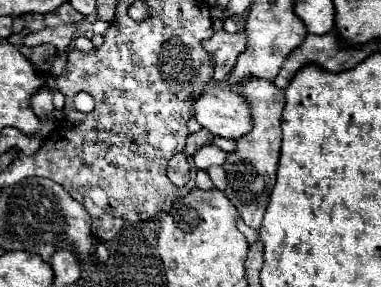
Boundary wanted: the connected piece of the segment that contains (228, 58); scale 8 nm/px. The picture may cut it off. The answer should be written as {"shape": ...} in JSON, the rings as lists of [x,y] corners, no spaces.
{"shape":[[[226,30],[216,32],[208,42],[204,42],[204,50],[208,50],[214,56],[214,80],[224,80],[234,64],[238,54],[242,54],[246,50],[246,34],[236,32],[236,34],[228,34]]]}

